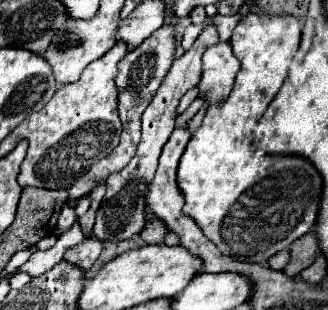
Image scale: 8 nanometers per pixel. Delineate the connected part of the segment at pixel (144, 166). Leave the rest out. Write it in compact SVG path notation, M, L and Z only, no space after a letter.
M205 27L205 31L197 37L197 41L193 43L193 47L189 51L185 51L179 59L173 61L171 65L171 71L167 73L165 81L161 83L157 95L153 97L153 101L149 103L149 107L145 109L143 113L143 119L141 119L141 143L137 147L137 155L119 171L119 173L113 173L107 177L105 185L107 185L107 193L105 197L111 197L115 195L121 187L125 187L127 183L135 181L135 183L145 183L149 185L153 181L153 175L157 171L157 159L161 155L161 149L163 145L167 143L171 131L175 129L175 119L177 119L177 105L179 105L179 99L183 97L183 93L187 89L191 89L193 85L197 85L201 81L201 57L205 53L207 47L219 43L219 35L217 35L217 29L215 27Z

